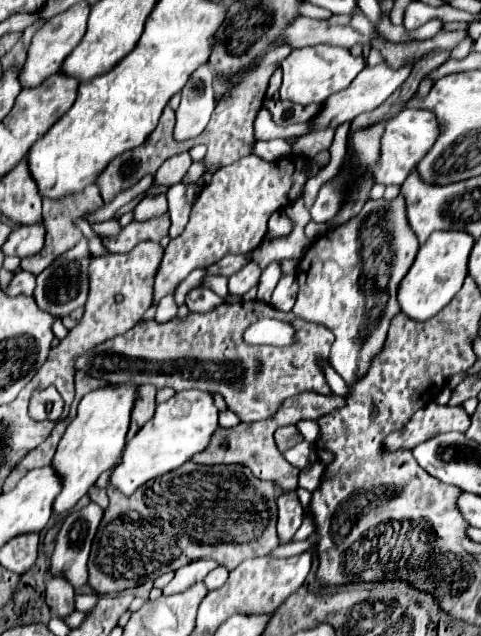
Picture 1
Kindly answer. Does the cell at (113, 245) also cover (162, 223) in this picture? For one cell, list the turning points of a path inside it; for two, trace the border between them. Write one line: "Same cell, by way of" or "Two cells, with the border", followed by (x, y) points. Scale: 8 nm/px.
Same cell, by way of (114, 247), (131, 230)

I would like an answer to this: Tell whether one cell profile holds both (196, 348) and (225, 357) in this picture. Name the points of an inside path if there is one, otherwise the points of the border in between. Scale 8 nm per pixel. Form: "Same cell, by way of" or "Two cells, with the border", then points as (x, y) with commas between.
Same cell, by way of (208, 355)

